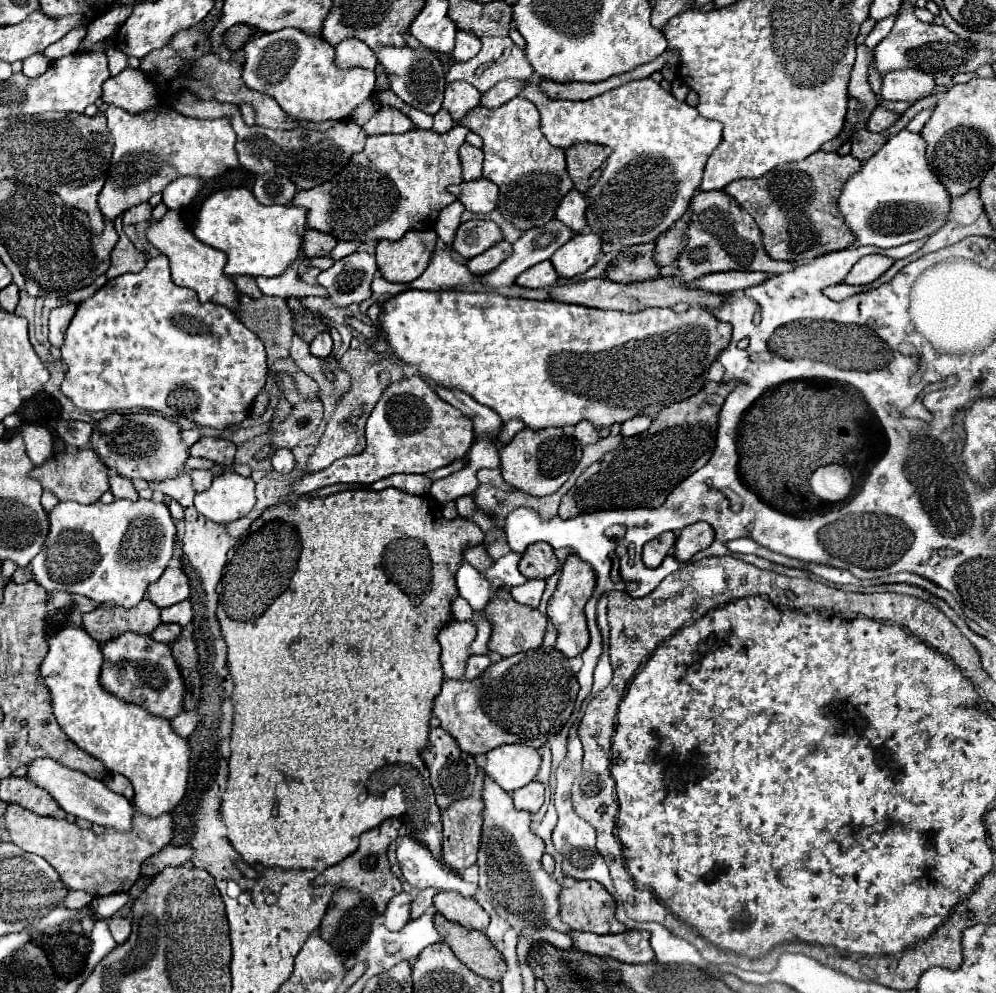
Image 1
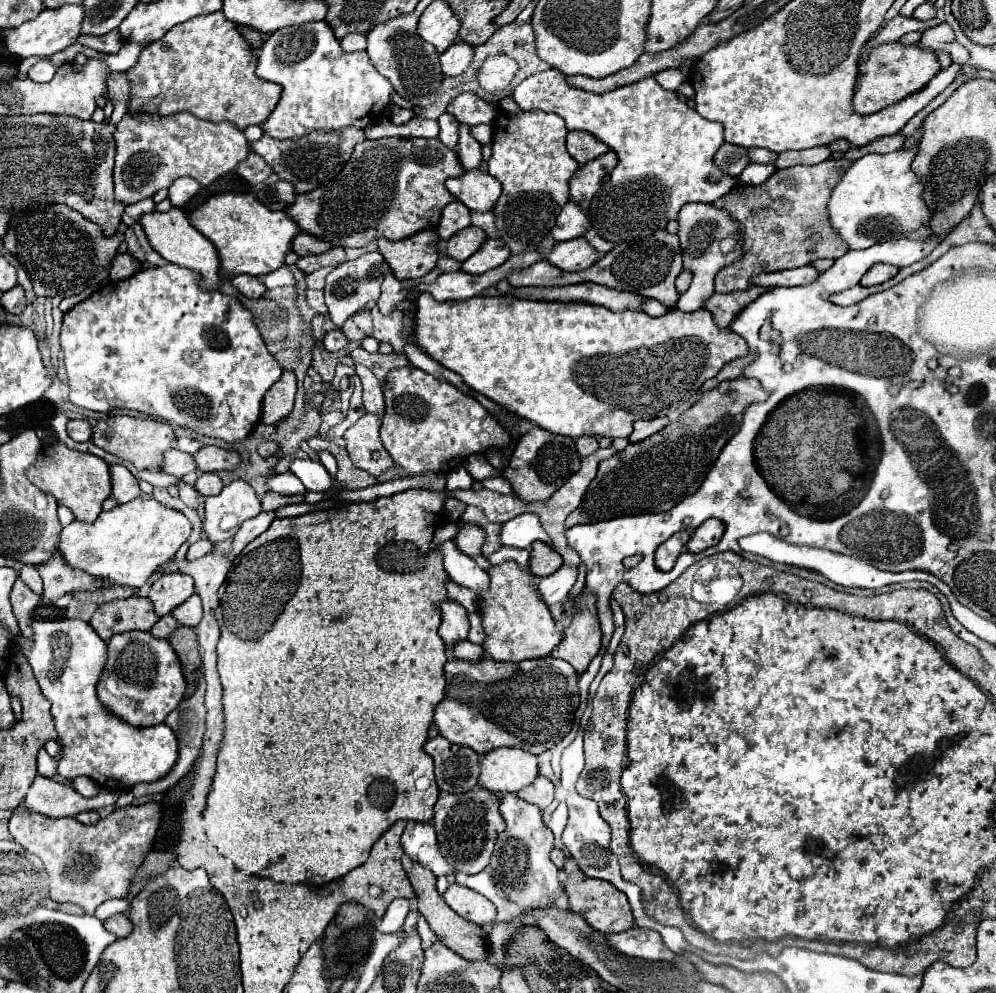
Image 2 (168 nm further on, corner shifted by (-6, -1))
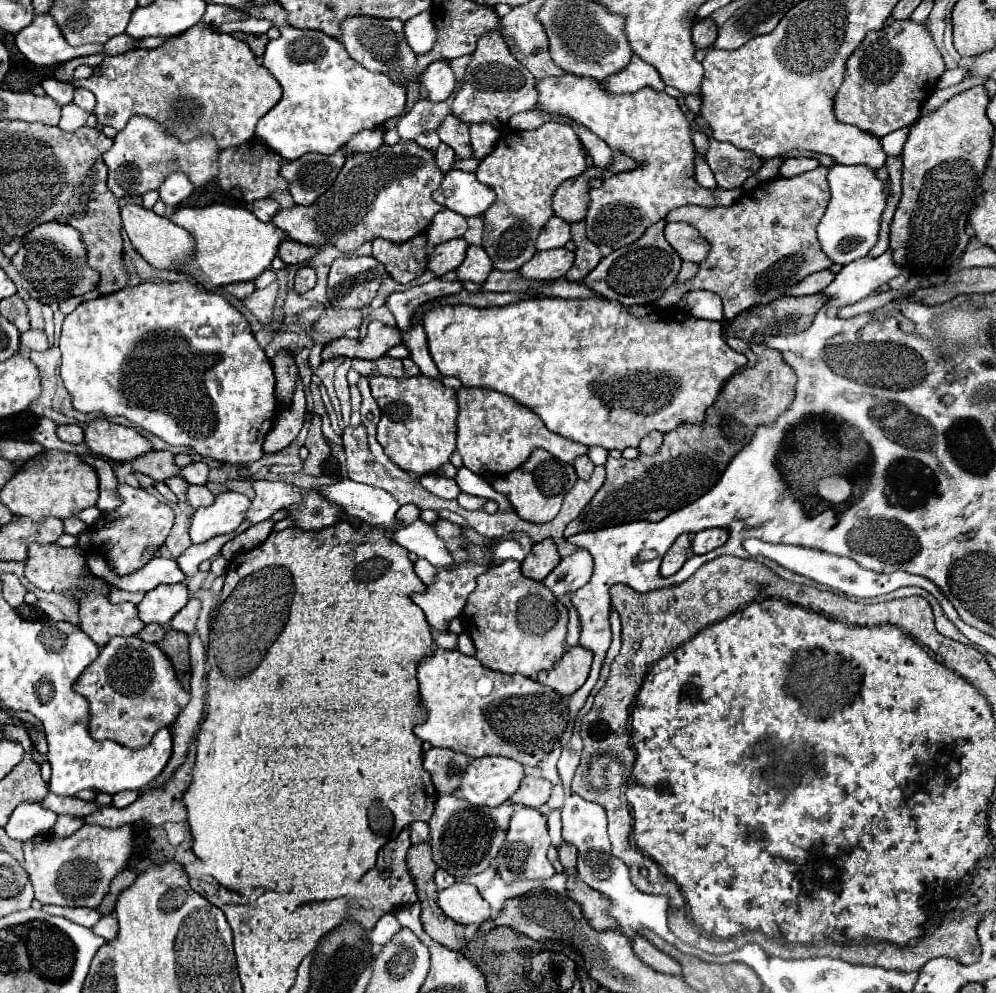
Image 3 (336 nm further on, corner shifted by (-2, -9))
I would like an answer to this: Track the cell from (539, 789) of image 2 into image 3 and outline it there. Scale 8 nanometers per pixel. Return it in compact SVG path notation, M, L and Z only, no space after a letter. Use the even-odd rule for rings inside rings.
M525 777L521 781L517 793L513 793L513 797L509 801L515 805L527 805L527 807L539 809L543 803L547 803L549 793L551 793L551 783L547 779Z

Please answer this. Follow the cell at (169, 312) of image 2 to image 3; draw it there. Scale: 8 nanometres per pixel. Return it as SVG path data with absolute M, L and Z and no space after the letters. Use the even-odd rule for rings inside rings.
M179 281L179 283L139 283L135 287L125 287L121 291L111 293L111 295L97 297L95 301L81 303L73 313L69 313L65 317L65 321L63 321L59 349L63 353L61 379L63 379L69 395L73 397L73 407L77 411L81 411L81 413L101 413L101 415L107 415L107 417L121 415L121 417L129 419L133 425L137 425L137 427L161 437L169 445L189 447L195 453L199 453L199 455L203 455L207 459L221 461L221 463L247 465L247 463L259 461L265 455L263 453L263 441L265 441L265 435L271 431L271 427L275 423L275 417L279 413L279 401L275 397L273 365L267 359L265 351L257 345L247 319L233 305L229 305L225 297L201 291L189 281Z

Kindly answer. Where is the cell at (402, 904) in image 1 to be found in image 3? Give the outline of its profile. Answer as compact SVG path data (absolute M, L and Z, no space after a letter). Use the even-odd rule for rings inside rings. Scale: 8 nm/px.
M387 913L387 915L383 915L383 917L377 921L377 925L369 931L369 939L371 939L371 943L385 945L399 929L401 929L401 925L399 925L399 921L395 919L395 915L393 915L393 913Z

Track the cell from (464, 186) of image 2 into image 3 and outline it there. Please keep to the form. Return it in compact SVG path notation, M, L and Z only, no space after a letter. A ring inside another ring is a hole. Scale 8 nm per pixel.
M451 169L445 173L433 199L463 217L473 217L483 215L489 209L495 193L487 185L479 183L473 173Z

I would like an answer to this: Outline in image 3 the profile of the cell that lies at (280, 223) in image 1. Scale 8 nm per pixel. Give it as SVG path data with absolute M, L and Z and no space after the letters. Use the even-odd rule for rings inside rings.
M179 207L169 219L187 229L195 239L193 255L181 267L181 271L201 283L207 291L237 281L253 281L257 275L271 267L279 243L285 239L285 233L281 229L277 229L273 223L261 223L245 207Z

